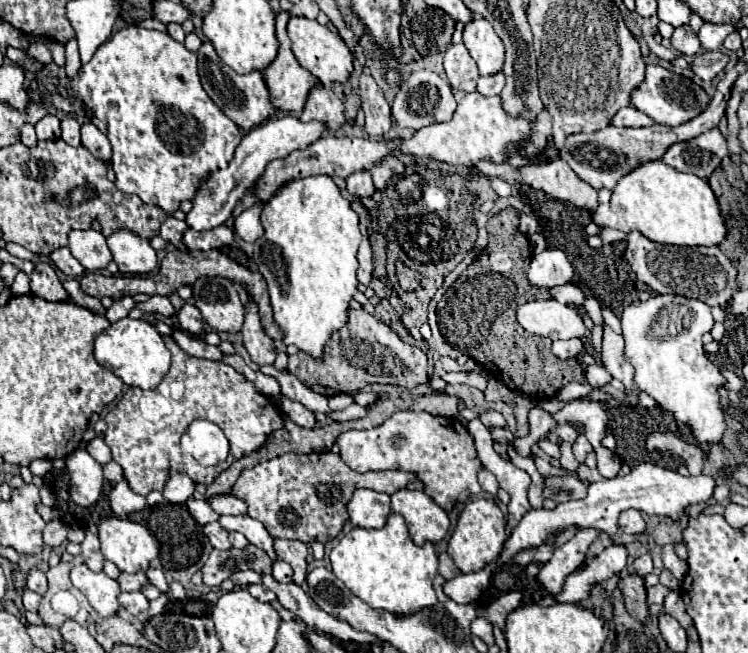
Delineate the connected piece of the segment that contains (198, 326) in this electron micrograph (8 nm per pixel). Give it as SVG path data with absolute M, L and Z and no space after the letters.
M189 302L179 310L177 318L179 318L179 324L181 324L185 330L189 330L191 334L199 334L199 332L203 330L201 312L199 312L193 304L189 304Z

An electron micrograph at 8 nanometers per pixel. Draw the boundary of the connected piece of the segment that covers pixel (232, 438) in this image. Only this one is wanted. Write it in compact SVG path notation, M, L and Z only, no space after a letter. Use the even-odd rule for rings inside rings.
M163 336L163 342L165 342L167 350L171 352L171 370L163 378L163 382L155 390L129 388L123 394L123 398L119 400L119 404L105 416L105 422L107 422L105 442L111 448L113 460L123 468L127 484L141 496L147 496L153 490L163 490L171 468L175 468L179 472L185 472L197 484L211 484L225 468L229 468L229 464L233 464L233 460L239 460L241 456L249 456L249 452L257 450L265 442L265 436L269 436L269 432L281 428L281 412L271 402L271 398L259 394L253 388L253 384L247 382L231 366L227 366L223 362L211 362L211 360L193 358L193 356L185 354L173 342L171 336ZM193 420L209 420L209 422L217 424L225 432L225 436L227 436L227 440L231 444L231 450L229 450L229 456L227 456L225 462L215 464L215 466L201 466L199 462L195 462L195 458L185 456L181 452L179 440L181 440L183 432L187 430L187 426Z

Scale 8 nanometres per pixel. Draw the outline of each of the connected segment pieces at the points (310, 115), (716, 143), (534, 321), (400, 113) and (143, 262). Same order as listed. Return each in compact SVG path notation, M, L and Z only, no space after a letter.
M315 82L315 86L309 92L307 104L299 116L303 122L309 120L319 120L323 122L327 128L337 130L345 124L343 118L343 102L333 94L331 88L327 88L321 82Z
M711 128L697 138L671 144L663 154L663 160L681 172L693 172L701 178L709 178L725 156L731 156L727 140L719 128Z
M533 300L519 306L517 322L527 332L551 340L585 338L591 334L579 312L567 304L559 304L557 300Z
M417 70L417 72L411 72L411 76L399 86L391 110L393 110L393 118L397 120L397 124L401 128L421 130L431 124L449 122L455 114L455 106L457 106L457 102L453 98L451 84L445 78L441 78L439 74L435 74L431 70Z
M115 230L107 238L107 244L123 274L147 274L157 266L157 254L151 244L131 230Z

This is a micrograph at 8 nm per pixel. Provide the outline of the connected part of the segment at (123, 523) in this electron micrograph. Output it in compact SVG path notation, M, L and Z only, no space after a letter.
M109 516L99 524L101 552L121 572L141 572L159 554L157 538L141 524Z

